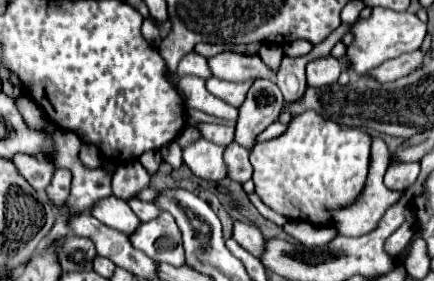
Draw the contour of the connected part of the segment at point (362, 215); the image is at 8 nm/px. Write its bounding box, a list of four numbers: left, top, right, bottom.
[330,138,402,236]

